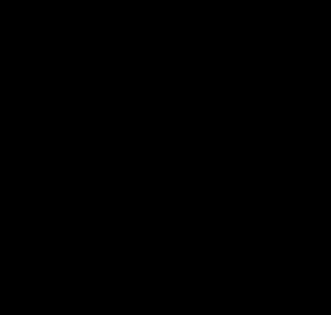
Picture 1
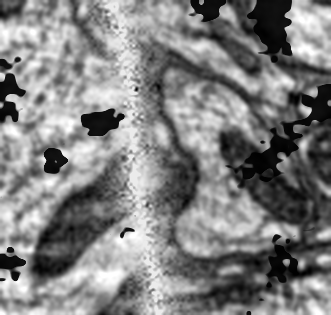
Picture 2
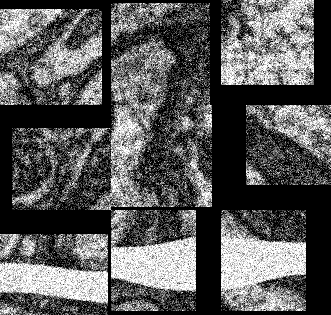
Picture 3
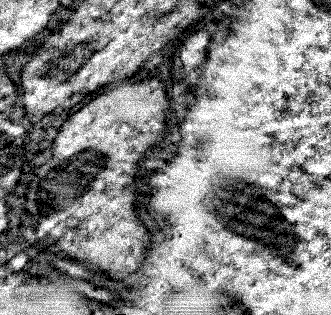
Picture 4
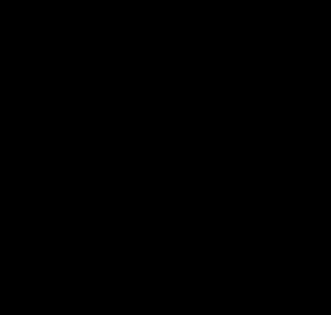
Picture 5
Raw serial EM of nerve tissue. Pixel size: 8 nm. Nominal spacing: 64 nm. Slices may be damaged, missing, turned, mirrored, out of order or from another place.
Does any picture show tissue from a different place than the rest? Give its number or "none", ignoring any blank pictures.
none

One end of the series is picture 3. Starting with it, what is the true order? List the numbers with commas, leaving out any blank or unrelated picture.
3, 2, 4

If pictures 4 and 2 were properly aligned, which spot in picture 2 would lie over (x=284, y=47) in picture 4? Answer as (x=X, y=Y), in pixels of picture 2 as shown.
(x=46, y=50)

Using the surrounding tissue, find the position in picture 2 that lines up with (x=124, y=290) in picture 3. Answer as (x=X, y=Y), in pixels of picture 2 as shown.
(x=173, y=259)

